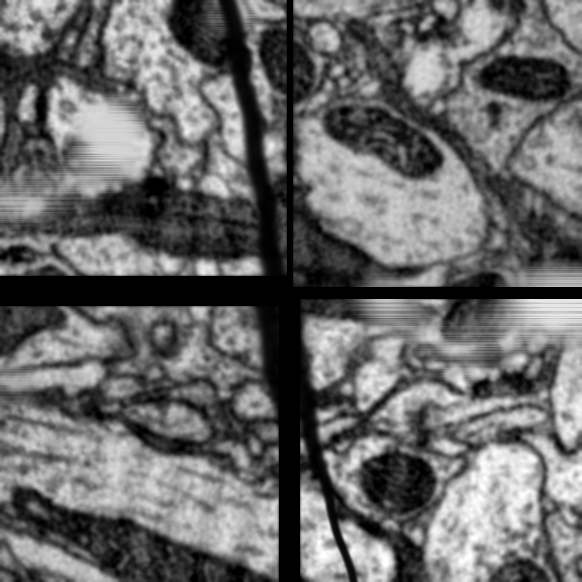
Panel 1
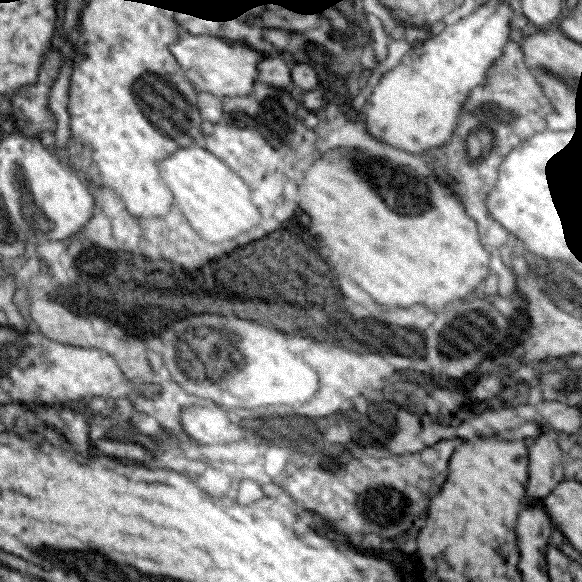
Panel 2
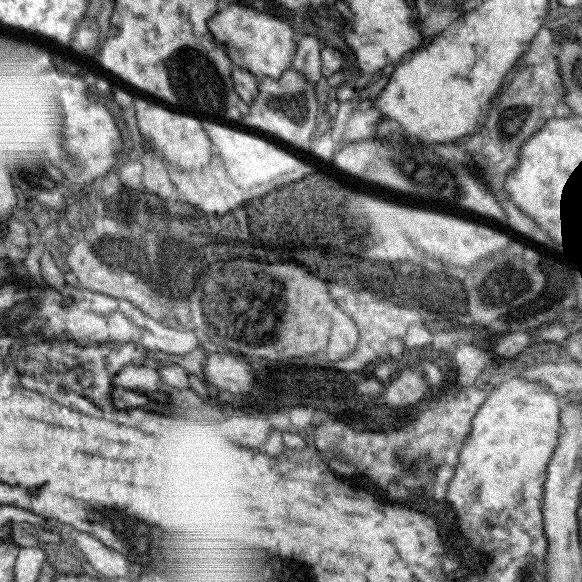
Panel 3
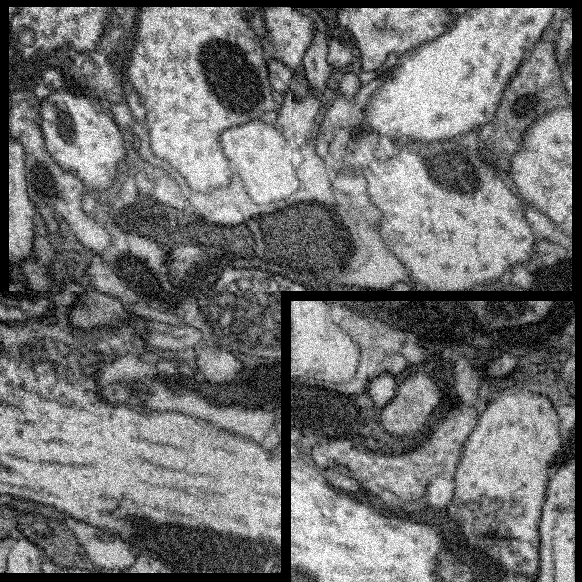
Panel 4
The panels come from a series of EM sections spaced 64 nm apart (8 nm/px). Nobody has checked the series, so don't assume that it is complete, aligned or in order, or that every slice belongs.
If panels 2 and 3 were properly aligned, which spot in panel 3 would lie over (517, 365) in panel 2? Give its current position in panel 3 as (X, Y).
(549, 321)

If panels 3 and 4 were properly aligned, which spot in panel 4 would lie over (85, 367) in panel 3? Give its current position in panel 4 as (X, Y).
(82, 360)

